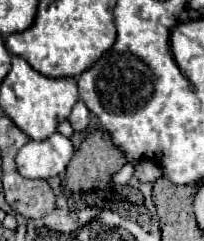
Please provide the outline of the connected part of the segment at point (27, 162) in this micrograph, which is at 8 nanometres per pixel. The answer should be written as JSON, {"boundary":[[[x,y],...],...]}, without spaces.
{"boundary":[[[53,133],[45,141],[29,141],[17,153],[17,169],[27,179],[51,179],[65,173],[73,157],[73,145],[61,133]]]}

